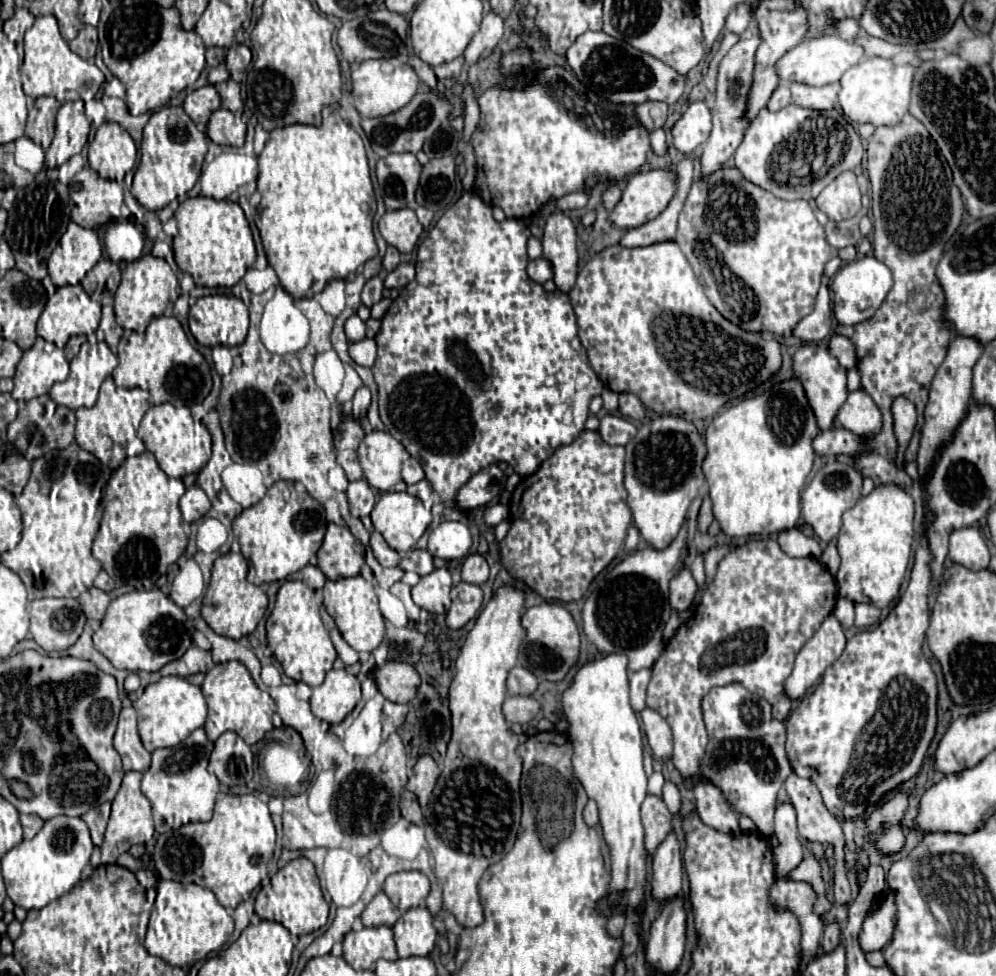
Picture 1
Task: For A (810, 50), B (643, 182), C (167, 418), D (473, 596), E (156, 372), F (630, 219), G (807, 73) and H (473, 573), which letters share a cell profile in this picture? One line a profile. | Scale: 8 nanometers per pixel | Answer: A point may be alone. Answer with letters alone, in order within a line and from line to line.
A G
B F
C
D
E
H

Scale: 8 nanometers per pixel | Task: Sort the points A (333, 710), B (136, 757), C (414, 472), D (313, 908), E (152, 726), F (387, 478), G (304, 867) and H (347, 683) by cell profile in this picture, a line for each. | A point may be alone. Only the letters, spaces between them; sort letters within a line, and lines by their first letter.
A H
B
C
D G
E
F

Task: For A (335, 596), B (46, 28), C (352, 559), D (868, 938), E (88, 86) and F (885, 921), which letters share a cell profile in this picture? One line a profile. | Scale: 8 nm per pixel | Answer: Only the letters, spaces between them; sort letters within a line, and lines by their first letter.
A
B E
C
D F

